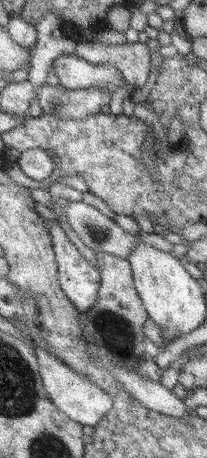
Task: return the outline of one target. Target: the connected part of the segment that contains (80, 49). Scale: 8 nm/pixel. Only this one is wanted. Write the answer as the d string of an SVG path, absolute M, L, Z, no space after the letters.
M92 40L77 43L76 56L90 64L112 64L133 89L142 88L150 76L150 50L146 43L107 44Z

